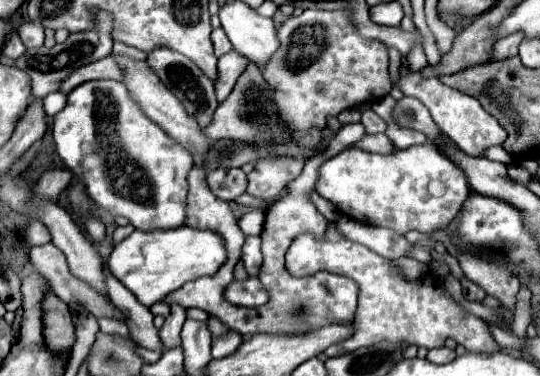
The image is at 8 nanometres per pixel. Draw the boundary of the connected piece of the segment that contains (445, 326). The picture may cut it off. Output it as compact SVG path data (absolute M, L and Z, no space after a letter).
M327 223L327 231L323 237L317 237L311 231L301 233L287 251L285 267L293 277L309 277L319 271L327 271L351 277L359 285L359 303L353 321L355 333L343 343L325 349L327 357L353 353L359 347L377 345L381 341L433 349L443 347L445 339L455 339L457 345L463 345L469 353L499 351L499 345L489 331L489 325L465 311L465 307L453 299L453 295L445 289L445 285L435 273L427 271L417 279L405 279L397 273L389 259L379 257L365 245L347 239L339 233L335 223Z

